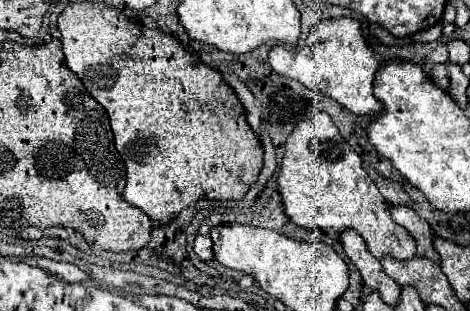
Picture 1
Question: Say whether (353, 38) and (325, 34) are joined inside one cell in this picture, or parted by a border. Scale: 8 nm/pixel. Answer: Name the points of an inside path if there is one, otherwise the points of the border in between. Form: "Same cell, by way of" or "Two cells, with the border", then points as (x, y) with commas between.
Same cell, by way of (342, 27)

